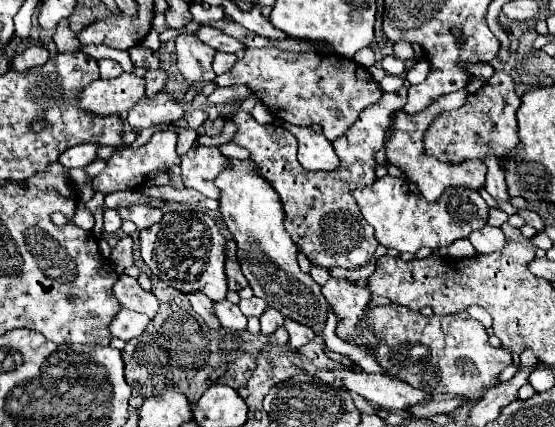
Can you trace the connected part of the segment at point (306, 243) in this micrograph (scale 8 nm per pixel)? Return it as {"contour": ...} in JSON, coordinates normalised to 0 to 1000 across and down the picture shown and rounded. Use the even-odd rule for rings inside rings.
{"contour":[[[721,206],[714,215],[688,220],[685,244],[670,244],[670,253],[659,253],[649,267],[649,281],[620,319],[613,319],[613,328],[602,333],[613,365],[613,389],[598,403],[559,403],[541,393],[533,375],[533,323],[519,304],[497,290],[472,295],[432,253],[418,262],[414,276],[429,295],[418,333],[454,356],[454,375],[465,384],[465,398],[505,454],[515,496],[512,534],[537,576],[537,590],[551,595],[551,604],[566,623],[580,623],[591,632],[602,623],[638,632],[652,628],[677,590],[681,567],[674,557],[674,534],[663,529],[663,520],[645,501],[641,473],[631,450],[677,422],[674,361],[692,347],[692,314],[703,290],[703,267],[728,244],[732,206]]]}

